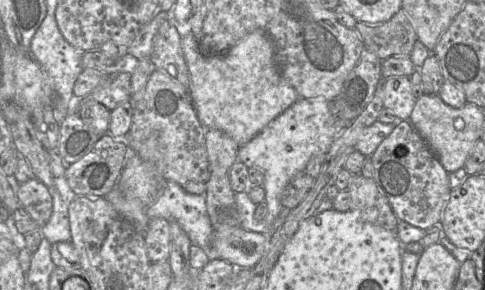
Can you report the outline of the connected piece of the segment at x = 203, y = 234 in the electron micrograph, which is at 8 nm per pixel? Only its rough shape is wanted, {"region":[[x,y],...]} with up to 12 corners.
{"region":[[163,180],[150,219],[177,222],[211,259],[214,229],[205,195]]}

